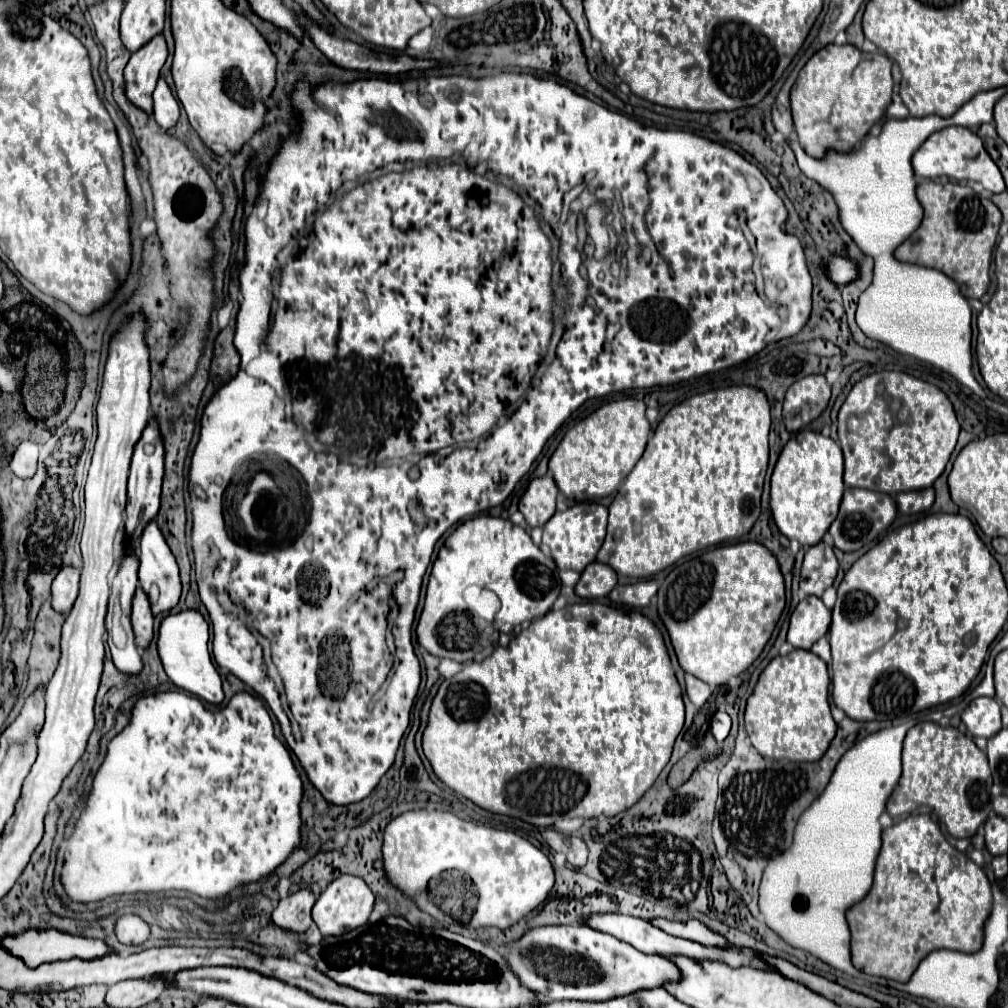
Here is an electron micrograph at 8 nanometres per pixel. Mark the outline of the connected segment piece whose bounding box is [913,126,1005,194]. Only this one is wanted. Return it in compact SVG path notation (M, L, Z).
M951 126L951 128L943 128L939 132L931 134L931 138L927 138L923 142L923 146L913 154L913 170L915 170L915 176L921 176L921 178L947 176L947 178L955 178L957 182L973 180L973 182L983 184L983 188L993 194L1005 190L999 168L995 166L995 162L983 148L981 138L977 134L973 134L969 128Z

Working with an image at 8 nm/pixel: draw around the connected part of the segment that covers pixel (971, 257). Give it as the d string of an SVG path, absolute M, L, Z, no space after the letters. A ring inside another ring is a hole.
M925 180L917 186L917 198L925 210L921 226L895 250L895 258L927 268L937 268L953 278L965 298L981 298L989 288L991 252L997 242L1001 212L985 196L961 184L937 184Z

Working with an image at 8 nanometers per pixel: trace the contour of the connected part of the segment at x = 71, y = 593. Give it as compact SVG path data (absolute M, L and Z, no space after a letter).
M63 568L51 586L51 606L55 612L67 616L79 594L79 568Z

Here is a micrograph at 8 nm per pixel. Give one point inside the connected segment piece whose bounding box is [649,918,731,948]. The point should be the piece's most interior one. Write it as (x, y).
(695, 930)

